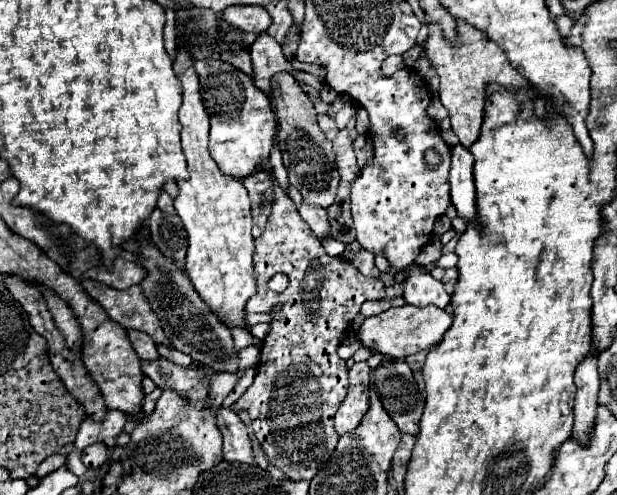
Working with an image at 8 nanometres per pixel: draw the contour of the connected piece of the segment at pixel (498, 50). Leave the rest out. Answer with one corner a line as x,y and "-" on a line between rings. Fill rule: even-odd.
425,16
425,22
429,28
429,38
423,52
441,80
439,98
443,106
449,110
453,132
459,136
459,142
465,148
469,148
477,140
481,130
487,82
497,82
503,86
527,86
527,80
511,66
503,48
495,44
485,32
479,32
471,24
457,20
457,38
449,42
445,40
443,30
431,16

